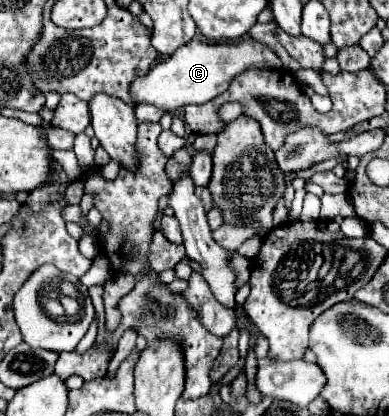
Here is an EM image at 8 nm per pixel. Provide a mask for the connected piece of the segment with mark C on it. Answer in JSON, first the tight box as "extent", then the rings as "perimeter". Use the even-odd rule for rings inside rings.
{"extent":[131,39,279,111],"perimeter":[[[243,39],[239,43],[205,43],[205,41],[189,41],[181,45],[173,55],[157,63],[145,77],[137,77],[131,85],[131,97],[135,105],[153,105],[161,111],[175,111],[185,105],[201,105],[223,93],[231,79],[245,69],[279,69],[279,57],[263,43],[255,39]]]}

